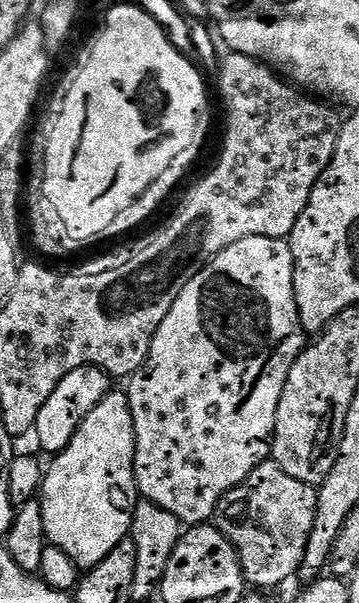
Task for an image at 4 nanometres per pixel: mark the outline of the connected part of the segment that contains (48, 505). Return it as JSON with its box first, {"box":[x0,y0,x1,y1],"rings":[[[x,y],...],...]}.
{"box":[39,390,139,570],"rings":[[[110,390],[83,418],[79,430],[75,430],[75,438],[62,452],[52,457],[53,465],[48,465],[41,481],[39,503],[43,514],[43,526],[45,527],[45,539],[54,544],[75,566],[82,570],[94,568],[119,542],[123,542],[133,527],[133,505],[138,503],[139,493],[137,483],[133,477],[133,459],[135,458],[135,430],[133,419],[129,413],[129,397],[124,391]]]}

